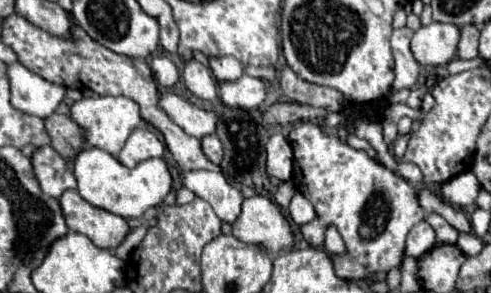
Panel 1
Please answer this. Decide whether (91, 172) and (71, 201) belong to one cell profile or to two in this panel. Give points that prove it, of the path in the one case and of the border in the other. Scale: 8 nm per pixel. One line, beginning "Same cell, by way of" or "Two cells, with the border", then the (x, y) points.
Two cells, with the border (76, 190), (93, 207), (104, 209), (109, 211), (109, 213), (113, 213), (113, 215), (119, 215), (119, 217), (124, 217), (127, 220)

